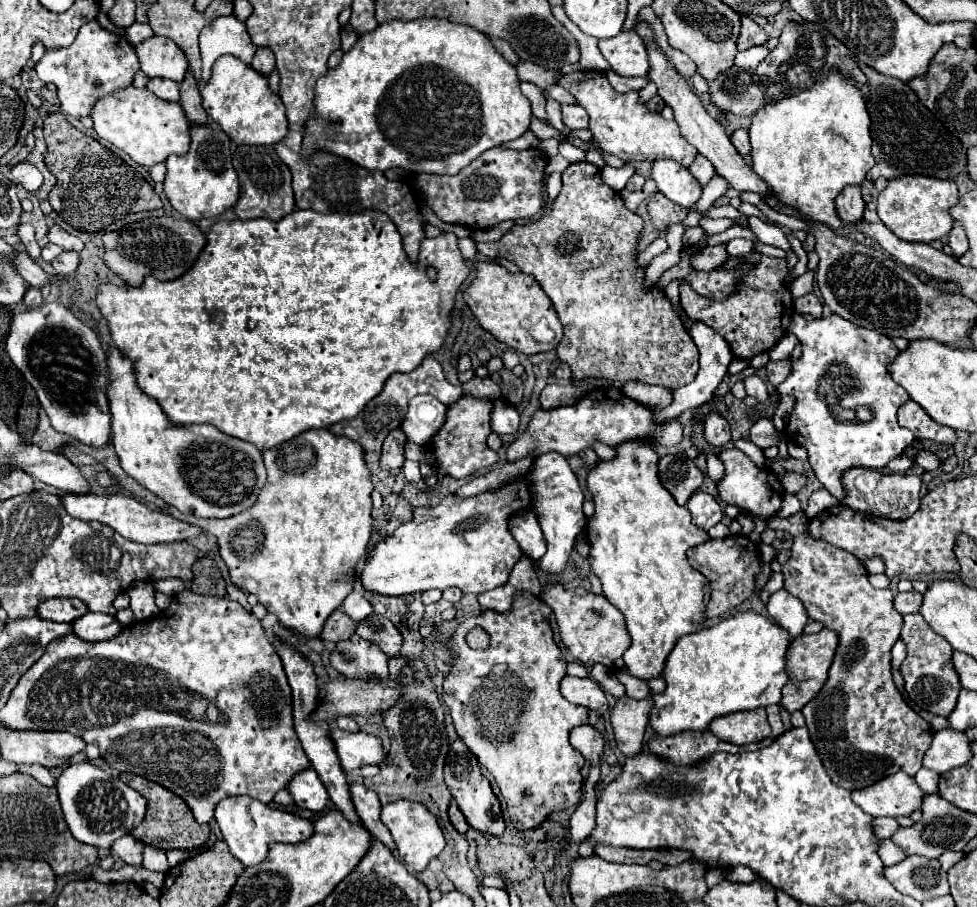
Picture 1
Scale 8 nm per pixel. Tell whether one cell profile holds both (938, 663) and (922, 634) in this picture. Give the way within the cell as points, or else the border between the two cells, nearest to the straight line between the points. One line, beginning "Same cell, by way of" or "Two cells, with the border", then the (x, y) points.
Same cell, by way of (940, 661), (920, 643)

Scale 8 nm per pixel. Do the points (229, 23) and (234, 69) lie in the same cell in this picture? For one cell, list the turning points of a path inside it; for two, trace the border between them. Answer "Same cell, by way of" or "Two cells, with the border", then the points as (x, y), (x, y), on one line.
Two cells, with the border (201, 85), (205, 85), (209, 81), (211, 68), (221, 56), (230, 54), (236, 56), (241, 62), (251, 65)

